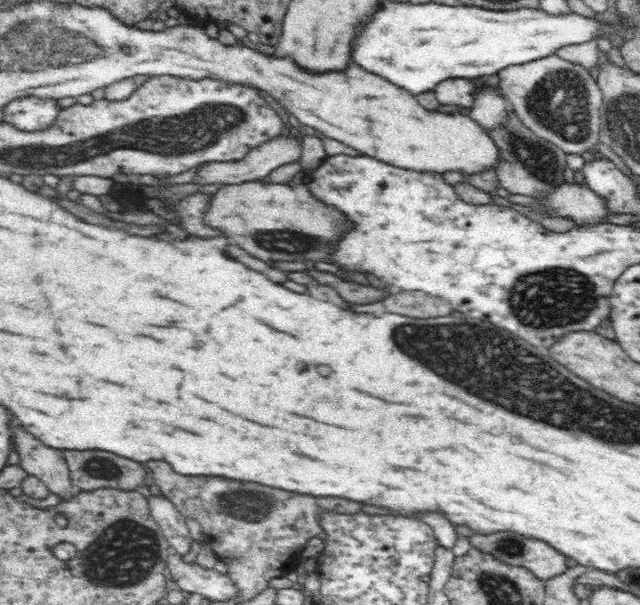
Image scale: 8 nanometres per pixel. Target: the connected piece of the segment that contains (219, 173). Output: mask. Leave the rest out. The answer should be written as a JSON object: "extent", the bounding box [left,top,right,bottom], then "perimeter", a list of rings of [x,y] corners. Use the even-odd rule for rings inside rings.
{"extent":[193,130,303,185],"perimeter":[[[288,130],[271,139],[270,142],[262,143],[260,147],[252,148],[243,159],[236,159],[230,163],[220,161],[206,163],[203,168],[197,171],[193,182],[196,184],[221,182],[222,184],[235,185],[248,181],[258,181],[283,164],[299,162],[299,158],[302,156],[302,147],[303,138],[299,140],[296,136],[291,135]]]}

